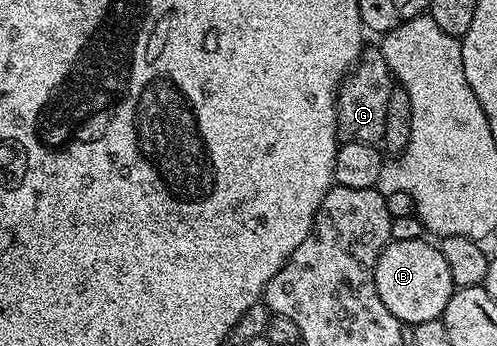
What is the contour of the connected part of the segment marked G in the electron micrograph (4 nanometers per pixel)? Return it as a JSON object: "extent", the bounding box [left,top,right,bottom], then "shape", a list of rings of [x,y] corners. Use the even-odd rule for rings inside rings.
{"extent":[336,48,394,143],"shape":[[[379,48],[365,49],[360,56],[360,61],[352,67],[350,73],[340,84],[340,92],[336,95],[336,128],[339,137],[344,142],[370,142],[379,143],[386,132],[387,101],[390,100],[390,92],[394,88],[394,79],[391,70],[386,64]]]}

